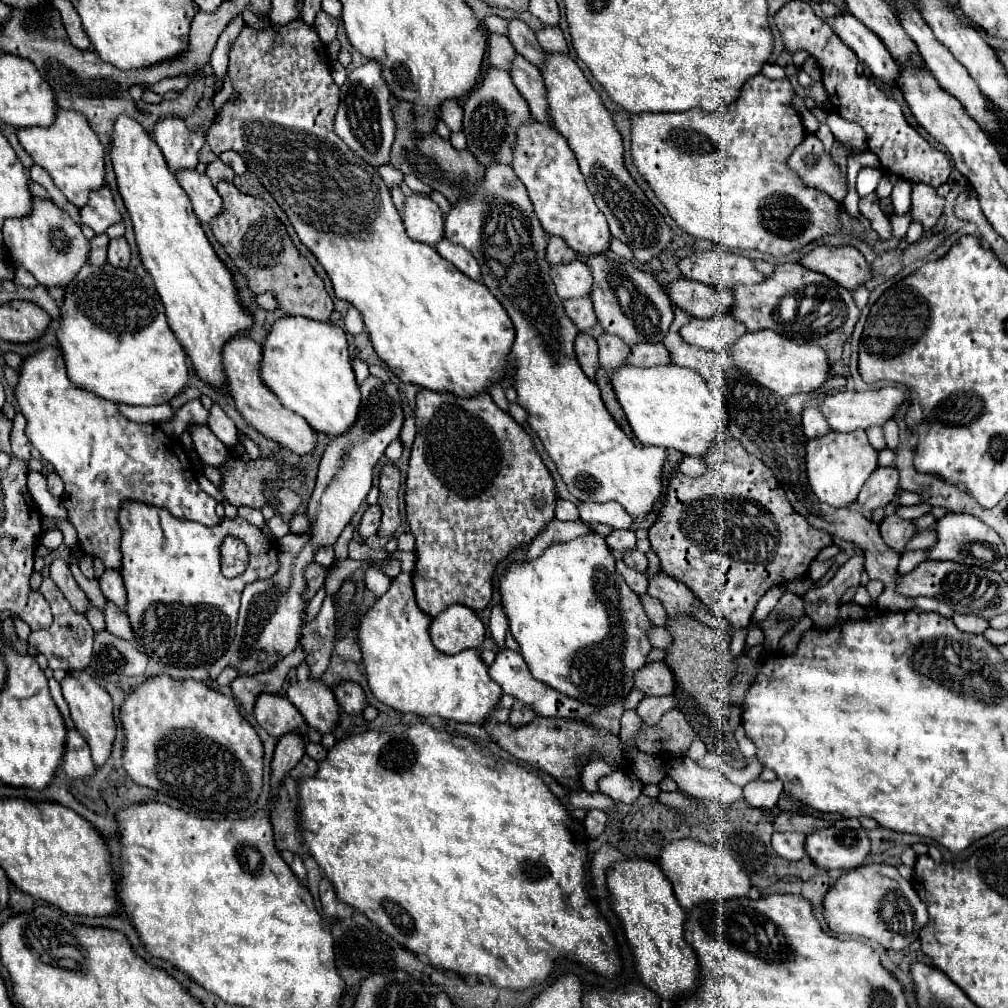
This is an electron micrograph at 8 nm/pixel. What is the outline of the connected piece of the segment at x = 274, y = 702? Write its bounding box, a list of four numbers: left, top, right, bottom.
[254,693,308,739]

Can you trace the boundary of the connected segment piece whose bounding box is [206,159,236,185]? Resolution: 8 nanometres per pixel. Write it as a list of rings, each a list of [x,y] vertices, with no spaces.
[[[216,159],[214,163],[208,165],[206,175],[214,181],[214,185],[216,185],[218,181],[234,181],[234,177],[236,177],[234,171],[232,171],[228,165],[224,165],[220,159]]]

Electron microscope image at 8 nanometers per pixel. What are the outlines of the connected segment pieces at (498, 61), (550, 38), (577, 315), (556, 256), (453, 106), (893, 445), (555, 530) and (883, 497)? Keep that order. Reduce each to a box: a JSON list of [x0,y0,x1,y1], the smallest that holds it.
[[488,33,516,71],[536,27,568,55],[564,297,598,331],[546,237,576,265],[440,101,462,131],[882,419,900,453],[526,519,590,559],[858,467,898,511]]

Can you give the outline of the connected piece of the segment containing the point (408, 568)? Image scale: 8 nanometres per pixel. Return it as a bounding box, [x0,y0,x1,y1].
[390,549,415,572]

